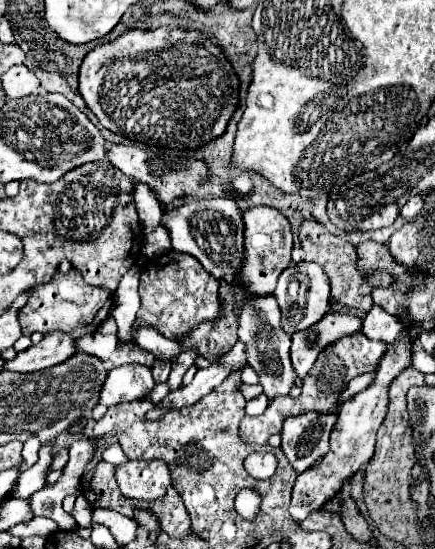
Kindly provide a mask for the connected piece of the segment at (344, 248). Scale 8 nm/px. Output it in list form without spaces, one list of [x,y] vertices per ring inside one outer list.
[[[305,219],[303,225],[299,227],[299,241],[301,247],[305,251],[305,261],[315,261],[323,267],[323,271],[327,273],[329,281],[331,281],[331,299],[351,311],[359,309],[363,313],[367,313],[373,307],[373,299],[371,299],[371,291],[375,287],[388,287],[392,282],[392,276],[387,272],[372,272],[367,276],[361,275],[357,269],[357,253],[355,247],[347,241],[343,241],[341,237],[329,233],[319,221]]]

